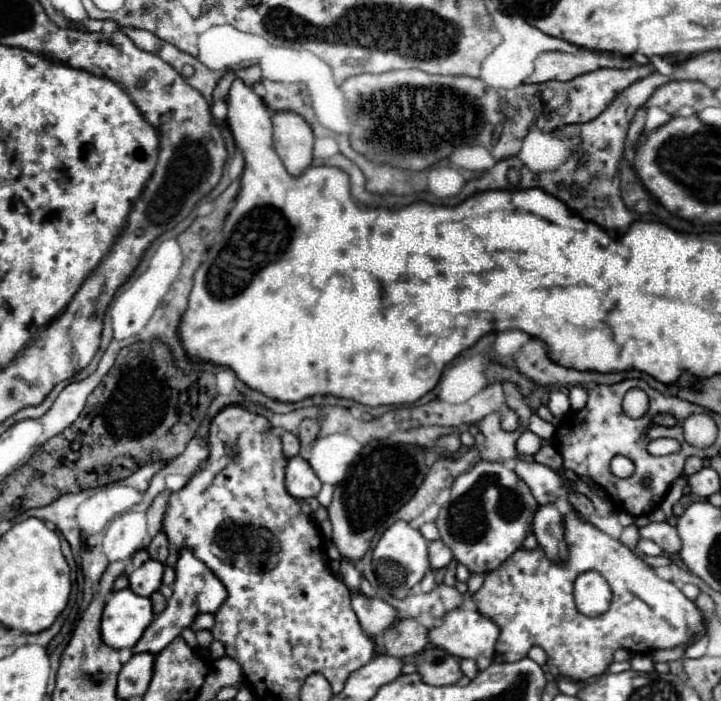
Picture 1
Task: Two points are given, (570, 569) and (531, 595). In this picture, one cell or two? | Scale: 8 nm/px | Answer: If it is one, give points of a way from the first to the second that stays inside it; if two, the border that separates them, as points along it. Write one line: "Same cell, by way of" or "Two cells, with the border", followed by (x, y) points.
Same cell, by way of (532, 596)

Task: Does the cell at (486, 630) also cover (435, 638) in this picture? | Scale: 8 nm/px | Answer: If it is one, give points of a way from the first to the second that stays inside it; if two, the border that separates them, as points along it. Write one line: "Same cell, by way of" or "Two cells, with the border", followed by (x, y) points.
Same cell, by way of (461, 638)

